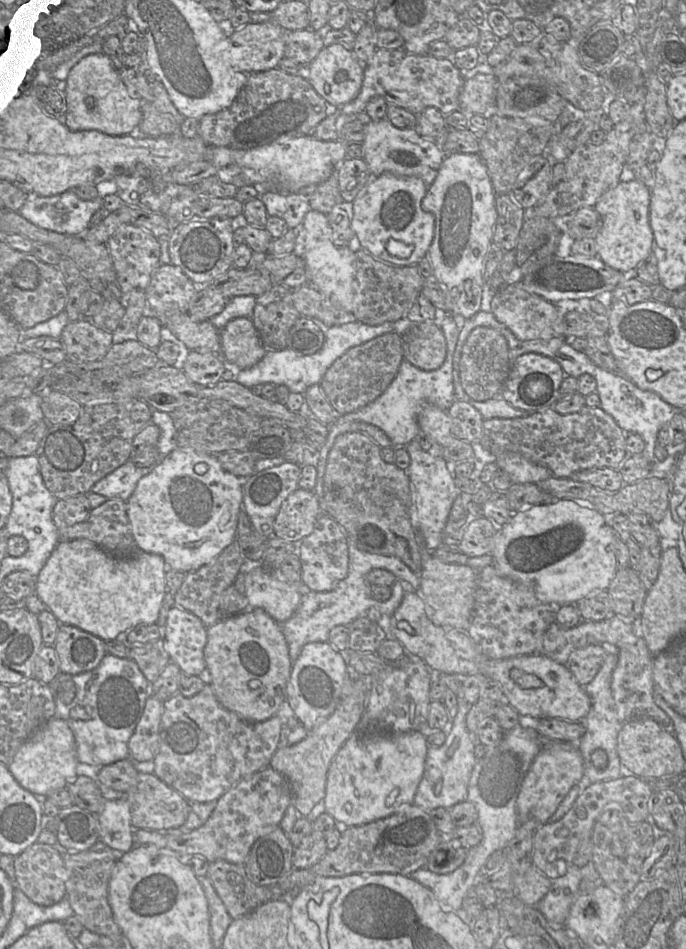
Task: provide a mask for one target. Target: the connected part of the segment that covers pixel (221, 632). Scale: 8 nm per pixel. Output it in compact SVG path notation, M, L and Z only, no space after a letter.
M248 608L234 616L224 616L213 626L207 628L207 644L204 648L206 662L205 678L211 685L218 702L227 710L234 712L248 722L263 722L276 715L286 699L286 687L293 663L288 645L276 622L261 608Z

